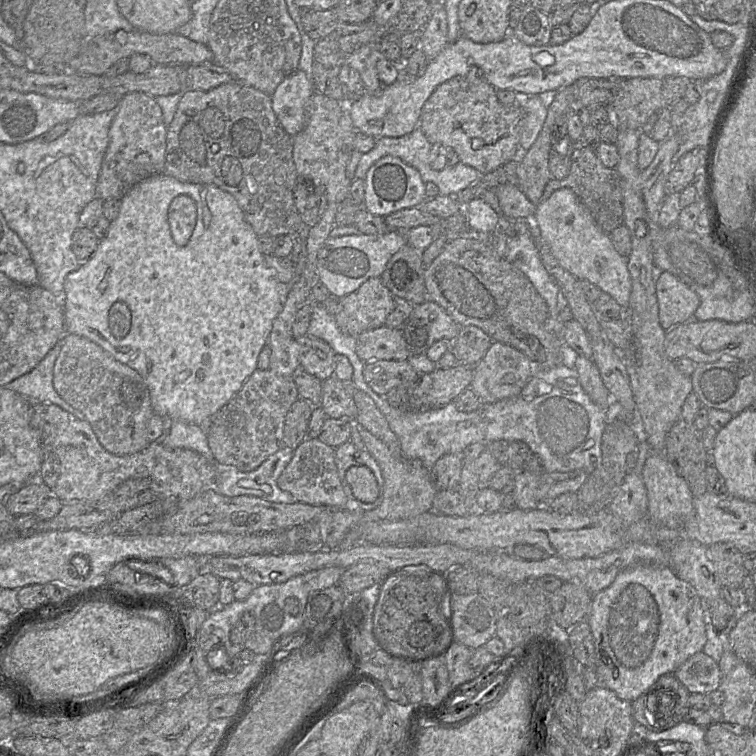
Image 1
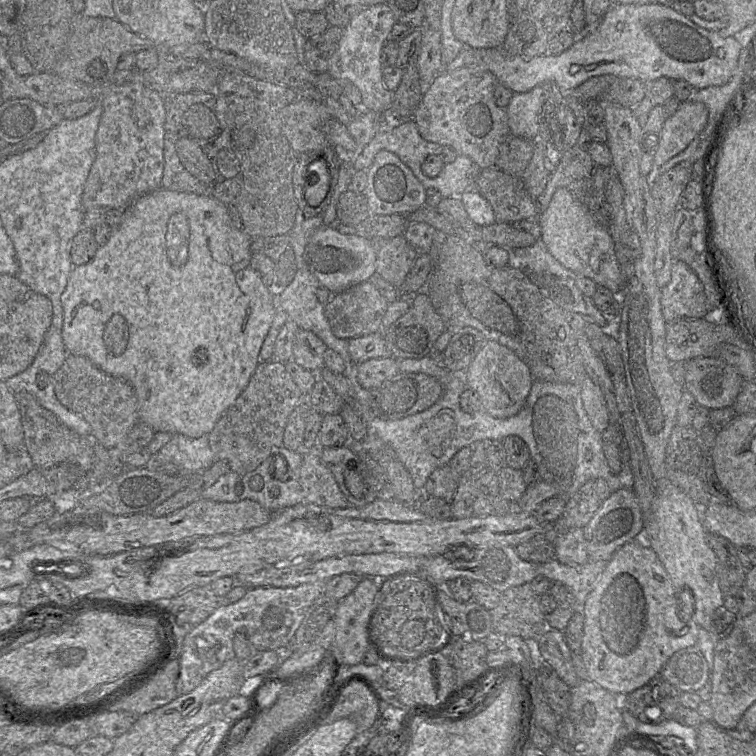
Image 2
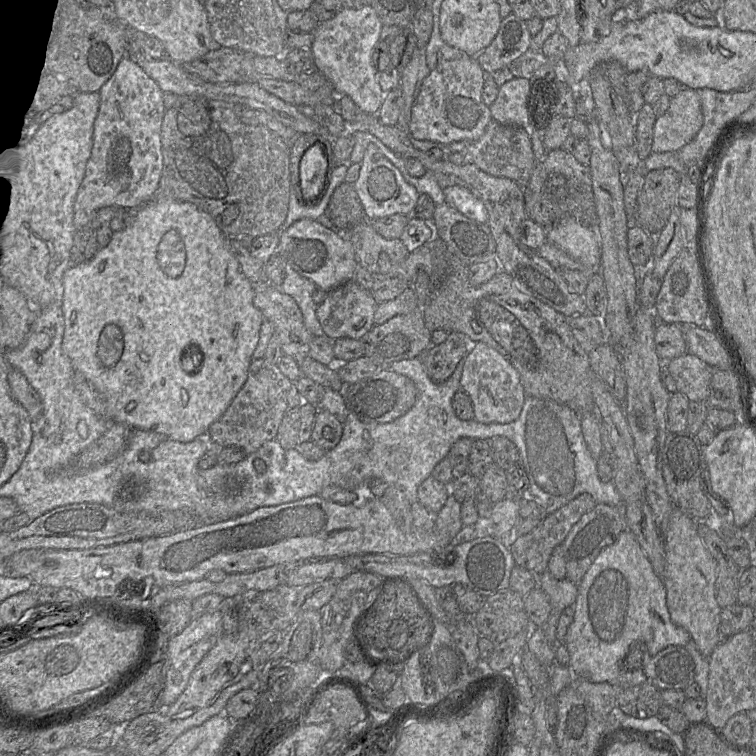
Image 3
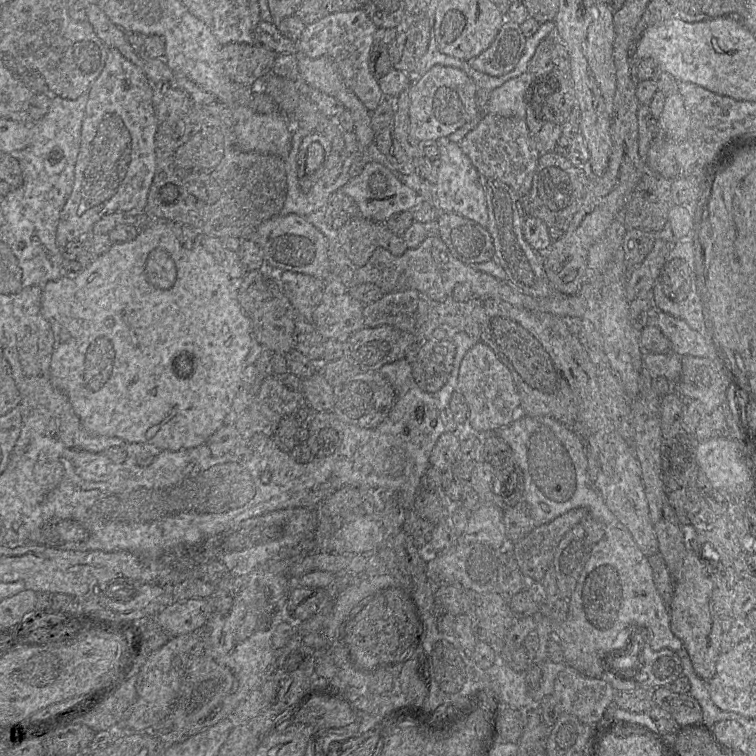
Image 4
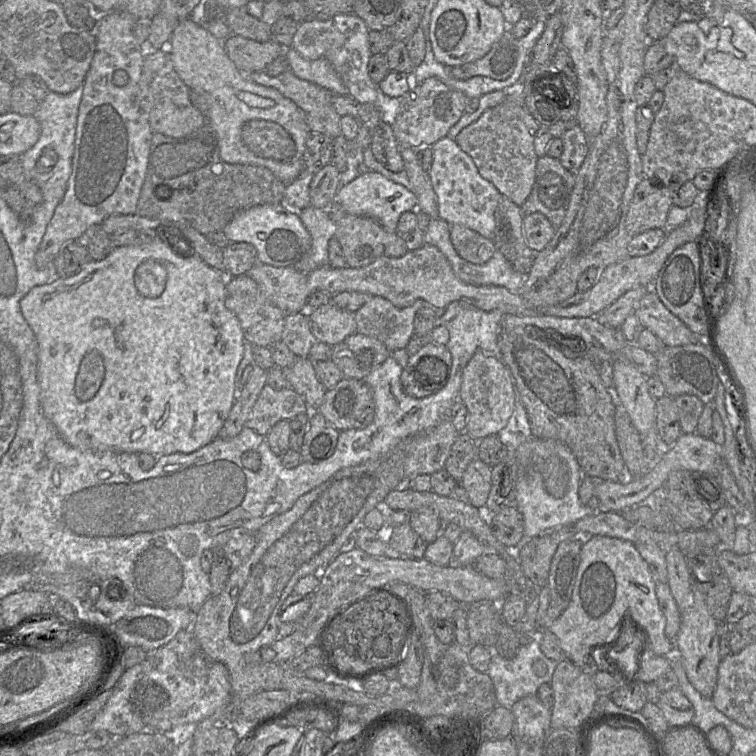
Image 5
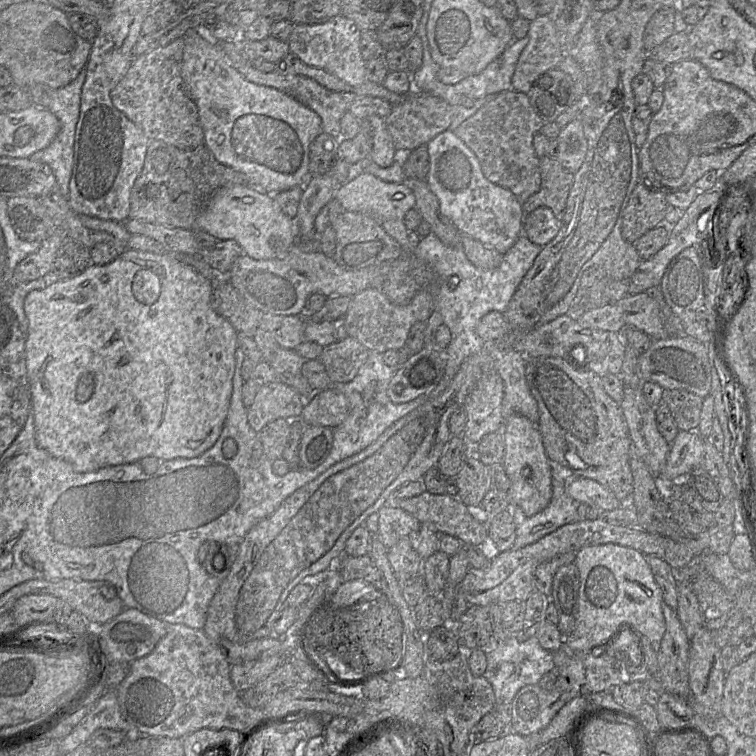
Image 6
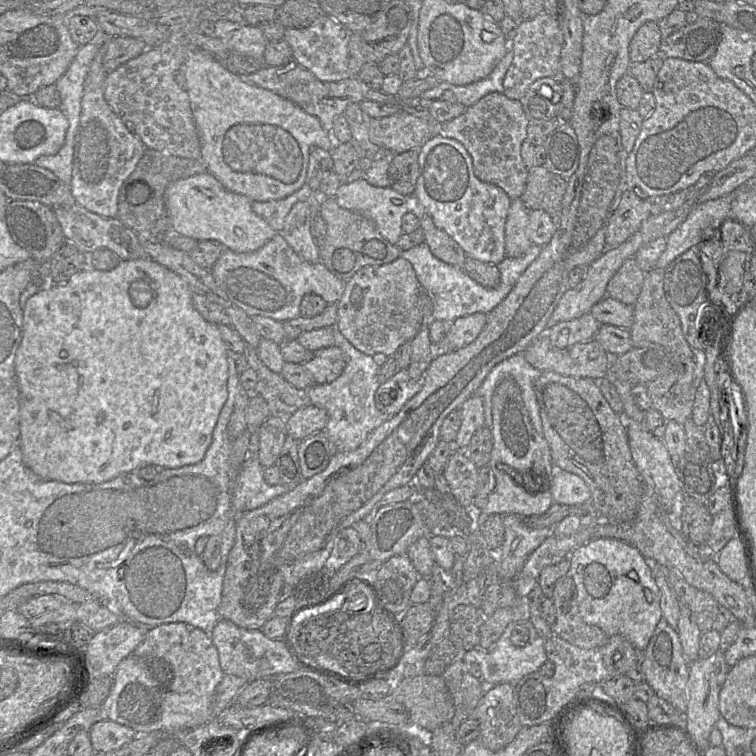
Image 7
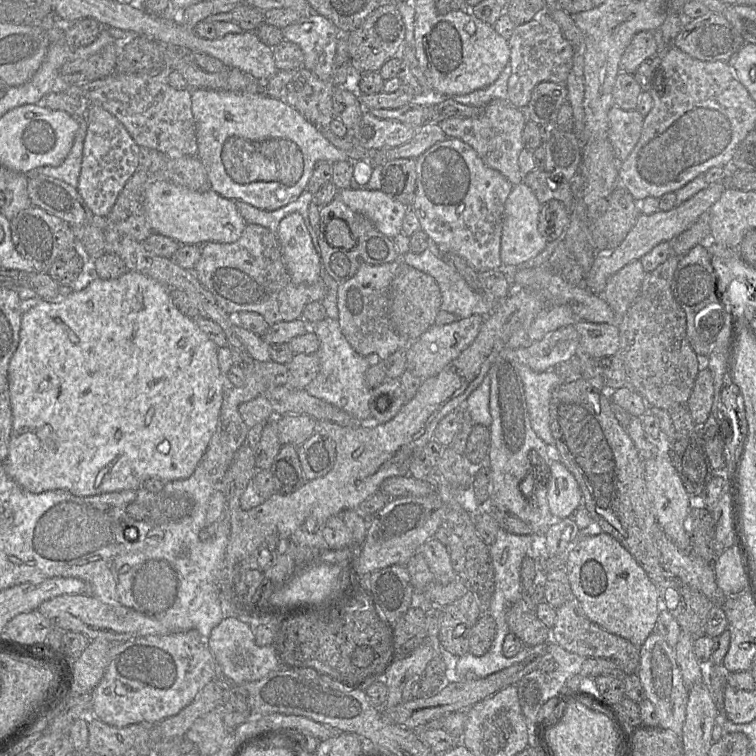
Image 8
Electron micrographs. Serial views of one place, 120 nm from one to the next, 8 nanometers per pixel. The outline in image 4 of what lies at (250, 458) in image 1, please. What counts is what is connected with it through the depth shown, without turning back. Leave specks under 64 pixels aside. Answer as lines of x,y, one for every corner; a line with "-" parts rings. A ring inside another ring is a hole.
251,364
244,368
241,385
224,424
234,425
241,440
250,439
255,434
272,436
280,420
286,415
295,415
295,412
304,404
306,401
301,391
287,388
275,374
266,377
261,384
258,383
257,369
254,364

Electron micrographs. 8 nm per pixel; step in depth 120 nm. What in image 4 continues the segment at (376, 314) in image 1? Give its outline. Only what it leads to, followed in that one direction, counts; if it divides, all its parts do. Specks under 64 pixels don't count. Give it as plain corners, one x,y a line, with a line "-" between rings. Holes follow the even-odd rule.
330,277
325,280
323,299
313,311
312,324
324,339
344,342
365,327
364,307
365,304
350,296
347,285

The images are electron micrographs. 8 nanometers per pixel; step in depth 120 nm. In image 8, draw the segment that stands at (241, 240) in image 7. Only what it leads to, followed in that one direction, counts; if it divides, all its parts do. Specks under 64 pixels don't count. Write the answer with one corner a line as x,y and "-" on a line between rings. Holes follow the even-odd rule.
167,181
150,182
145,189
144,209
153,233
170,237
181,245
233,243
247,226
236,201
220,196
212,188
206,192
197,192

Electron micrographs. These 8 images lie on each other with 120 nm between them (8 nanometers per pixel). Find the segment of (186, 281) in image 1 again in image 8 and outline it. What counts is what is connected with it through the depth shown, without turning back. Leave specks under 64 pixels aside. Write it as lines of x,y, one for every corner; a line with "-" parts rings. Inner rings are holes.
129,270
116,279
98,277
79,291
73,291
60,301
41,299
24,312
20,340
8,366
9,398
12,429
4,467
7,474
24,490
40,493
66,490
77,496
91,496
107,492
135,490
148,478
173,481
189,478
200,463
214,434
223,402
222,373
218,362
218,348
196,324
174,305
170,288
144,274

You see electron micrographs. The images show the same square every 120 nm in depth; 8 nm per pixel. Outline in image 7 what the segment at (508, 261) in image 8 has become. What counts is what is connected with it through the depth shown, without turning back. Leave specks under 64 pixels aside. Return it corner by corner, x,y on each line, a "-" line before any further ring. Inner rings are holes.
521,198
512,200
505,225
505,251
507,257
520,257
533,244
528,236
529,214
530,209
524,205

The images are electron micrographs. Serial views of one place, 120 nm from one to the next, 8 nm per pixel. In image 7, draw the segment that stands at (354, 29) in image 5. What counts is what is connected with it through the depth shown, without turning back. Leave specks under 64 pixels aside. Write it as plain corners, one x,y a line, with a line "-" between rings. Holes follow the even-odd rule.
324,15
305,28
286,28
284,40
292,49
293,59
318,79
336,82
352,78
348,67
348,43
353,33
333,18

